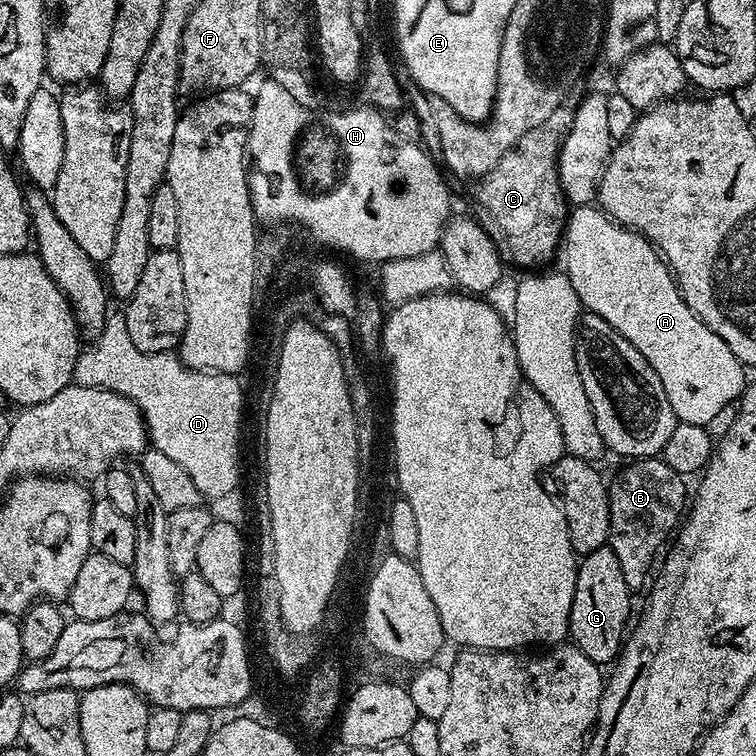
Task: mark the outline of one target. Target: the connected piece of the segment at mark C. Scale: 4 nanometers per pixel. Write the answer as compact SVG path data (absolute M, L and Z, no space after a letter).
M561 106L551 110L550 114L541 115L529 126L512 148L488 173L475 181L472 196L476 199L475 219L488 237L494 242L496 252L505 265L513 264L524 270L540 270L543 264L551 262L558 256L562 237L568 223L570 204L565 199L563 187L560 185L559 158L561 145L567 138L575 120L577 109Z

